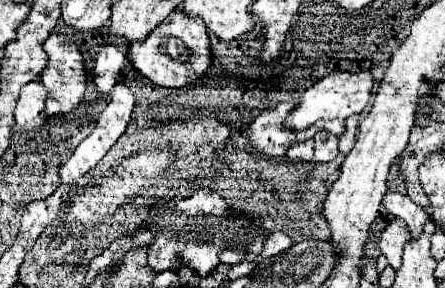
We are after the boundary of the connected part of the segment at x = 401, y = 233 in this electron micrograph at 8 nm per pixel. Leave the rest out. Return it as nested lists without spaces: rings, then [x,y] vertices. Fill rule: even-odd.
[[[392,219],[388,227],[380,235],[380,253],[388,259],[388,263],[398,269],[402,259],[402,249],[410,241],[410,231],[402,219]]]

